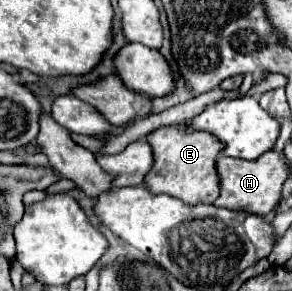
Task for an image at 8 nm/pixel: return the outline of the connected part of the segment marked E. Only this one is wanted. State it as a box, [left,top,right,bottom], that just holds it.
[143,125,221,205]

